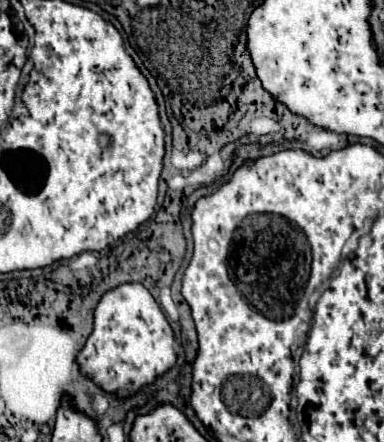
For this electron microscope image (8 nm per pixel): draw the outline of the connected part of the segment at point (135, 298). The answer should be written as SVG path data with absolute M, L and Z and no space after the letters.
M123 283L107 293L103 293L103 297L99 299L99 303L95 307L93 319L95 319L95 327L93 327L93 333L89 335L85 347L79 353L79 365L81 365L81 371L87 377L91 377L107 393L119 393L121 397L133 395L145 383L153 383L157 375L161 375L173 367L173 363L177 359L177 355L173 351L173 343L175 343L173 331L167 323L167 317L159 309L157 301L151 297L151 293L141 283Z

